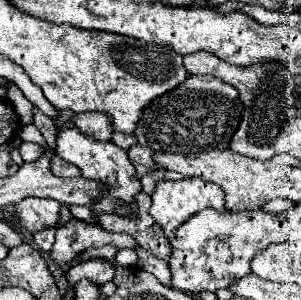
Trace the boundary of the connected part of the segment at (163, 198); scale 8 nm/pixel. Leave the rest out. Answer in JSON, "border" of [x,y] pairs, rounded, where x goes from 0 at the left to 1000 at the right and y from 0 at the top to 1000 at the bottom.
{"border":[[[608,593],[608,600],[581,600],[581,607],[528,607],[515,640],[508,640],[508,680],[495,713],[515,727],[515,740],[542,760],[555,800],[581,793],[581,767],[621,740],[641,713],[654,713],[674,693],[714,693],[721,707],[748,700],[748,673],[741,673],[741,633],[701,607],[681,607],[668,593]]]}

